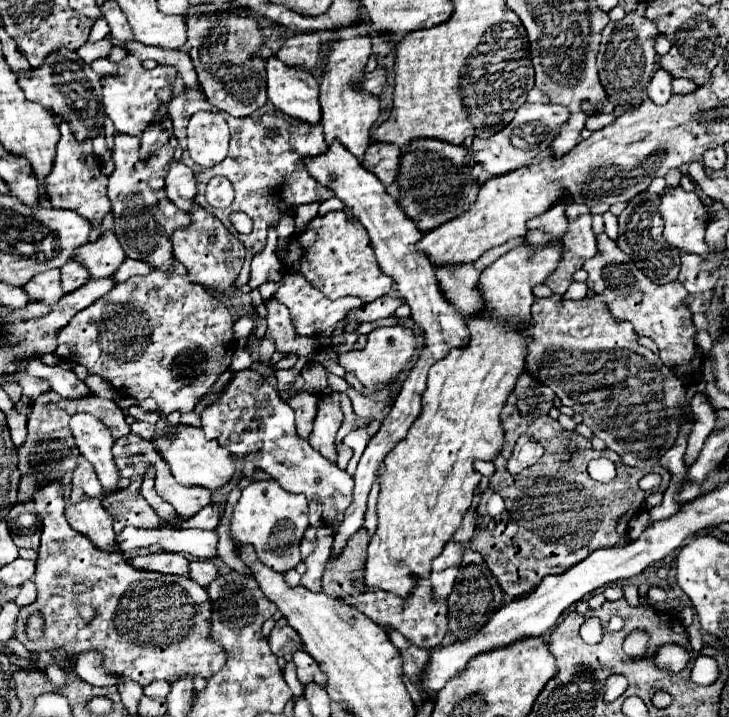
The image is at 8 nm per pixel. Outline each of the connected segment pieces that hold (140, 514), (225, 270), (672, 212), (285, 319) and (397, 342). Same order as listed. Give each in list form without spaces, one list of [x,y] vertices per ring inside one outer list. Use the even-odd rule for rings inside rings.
[[[133,475],[129,481],[131,483],[127,489],[121,489],[113,497],[103,499],[103,507],[113,517],[115,533],[121,533],[129,525],[139,527],[139,529],[159,529],[161,519],[147,505],[147,501],[139,497],[141,475]]]
[[[195,205],[195,209],[189,215],[191,215],[191,225],[187,229],[175,231],[173,237],[171,237],[175,259],[179,263],[183,263],[191,281],[203,285],[205,289],[217,289],[221,293],[231,293],[233,287],[235,287],[235,279],[237,279],[237,275],[243,267],[243,261],[245,261],[243,243],[233,233],[229,233],[203,207]],[[211,237],[215,237],[215,243],[209,241]]]
[[[665,187],[659,205],[659,215],[665,223],[663,237],[681,251],[709,255],[705,243],[705,211],[707,207],[695,193],[687,193],[681,187]]]
[[[271,299],[265,303],[267,305],[267,337],[271,337],[271,341],[275,341],[277,351],[281,353],[297,353],[299,357],[311,357],[313,353],[319,351],[319,347],[315,347],[315,337],[299,337],[295,333],[289,309]]]
[[[401,325],[393,327],[379,327],[369,333],[367,347],[361,351],[349,351],[339,355],[339,363],[343,369],[353,371],[355,377],[367,387],[367,389],[377,389],[387,383],[393,383],[401,377],[401,373],[413,363],[417,353],[417,339],[411,329],[405,329]]]

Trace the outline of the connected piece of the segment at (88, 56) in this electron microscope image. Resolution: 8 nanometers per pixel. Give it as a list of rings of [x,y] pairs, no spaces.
[[[105,37],[105,39],[101,39],[99,43],[85,43],[85,45],[77,51],[77,55],[79,55],[81,61],[93,63],[95,59],[105,57],[111,47],[113,47],[113,45],[111,45],[111,37]]]

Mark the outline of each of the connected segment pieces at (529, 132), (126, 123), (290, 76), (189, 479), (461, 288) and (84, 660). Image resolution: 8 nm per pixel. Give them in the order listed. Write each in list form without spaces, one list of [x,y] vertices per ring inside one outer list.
[[[525,103],[517,109],[515,119],[503,131],[495,133],[489,139],[473,139],[469,155],[487,173],[493,173],[493,177],[511,173],[511,171],[523,167],[525,163],[529,163],[531,159],[539,157],[541,153],[545,153],[551,147],[551,141],[559,135],[559,125],[563,125],[563,121],[567,121],[567,117],[569,117],[569,113],[567,113],[567,107],[563,107],[563,105]]]
[[[127,55],[123,61],[117,63],[117,71],[103,75],[101,85],[103,85],[103,103],[105,103],[105,113],[113,121],[115,129],[125,135],[141,135],[145,127],[151,123],[153,115],[159,109],[159,99],[157,91],[161,87],[167,87],[175,81],[177,69],[167,67],[167,65],[157,65],[155,69],[147,71],[141,61],[133,55]]]
[[[277,57],[267,59],[267,93],[273,105],[293,119],[307,121],[317,125],[321,121],[321,105],[319,105],[319,83],[305,69],[287,69]]]
[[[181,425],[175,429],[173,439],[159,435],[153,441],[153,445],[155,445],[155,449],[159,449],[163,459],[171,467],[171,473],[177,479],[177,483],[181,483],[185,487],[205,487],[205,489],[215,491],[215,489],[227,485],[233,479],[233,475],[237,473],[235,457],[225,447],[221,447],[217,441],[207,441],[201,427]]]
[[[473,263],[447,265],[447,269],[435,269],[443,295],[463,317],[477,317],[483,313],[483,297],[479,297],[479,273]]]
[[[85,651],[77,657],[77,675],[91,685],[117,685],[119,677],[103,669],[103,655],[99,651]]]

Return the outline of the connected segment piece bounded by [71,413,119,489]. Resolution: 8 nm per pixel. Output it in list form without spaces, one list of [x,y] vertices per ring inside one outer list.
[[[77,413],[71,419],[71,431],[81,455],[95,467],[101,485],[105,489],[113,489],[119,481],[119,471],[111,455],[115,439],[109,429],[95,415]]]

